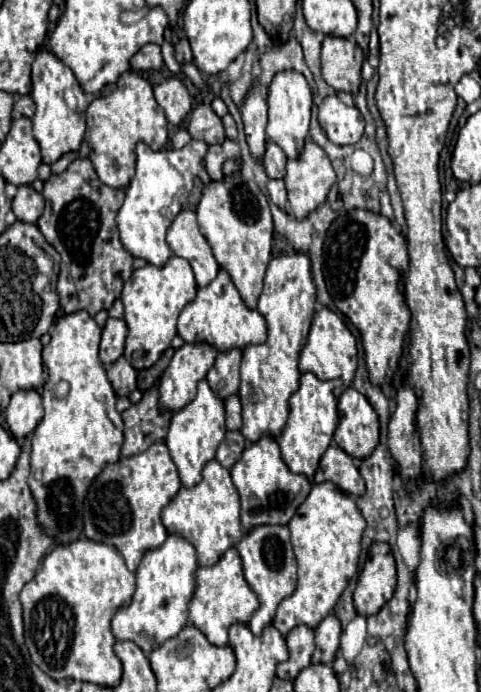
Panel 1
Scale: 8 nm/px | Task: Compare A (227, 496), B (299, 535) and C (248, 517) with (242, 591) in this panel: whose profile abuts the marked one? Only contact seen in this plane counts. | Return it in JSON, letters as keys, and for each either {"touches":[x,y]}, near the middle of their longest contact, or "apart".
{"A":{"touches":[219,559]},"B":"apart","C":"apart"}

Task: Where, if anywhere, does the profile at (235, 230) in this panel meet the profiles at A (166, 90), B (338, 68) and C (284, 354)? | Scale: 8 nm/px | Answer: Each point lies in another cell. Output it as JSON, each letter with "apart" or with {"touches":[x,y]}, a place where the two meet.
{"A":"apart","B":"apart","C":{"touches":[262,282]}}

